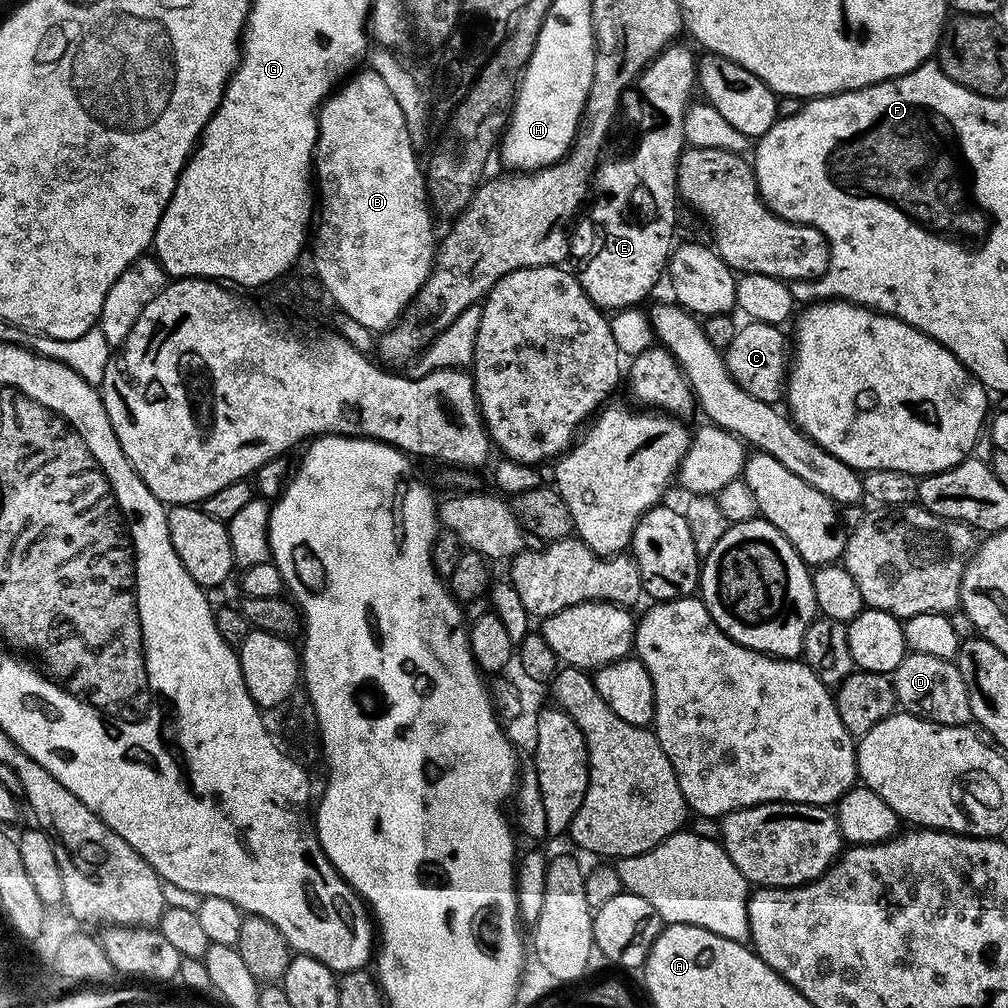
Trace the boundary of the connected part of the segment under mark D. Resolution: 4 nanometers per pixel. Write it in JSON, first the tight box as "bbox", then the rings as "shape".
{"bbox":[890,652,973,728],"shape":[[[908,652],[890,675],[897,705],[911,716],[942,726],[959,728],[973,723],[970,694],[966,690],[966,682],[962,678],[959,666],[953,661],[934,658],[934,654]]]}

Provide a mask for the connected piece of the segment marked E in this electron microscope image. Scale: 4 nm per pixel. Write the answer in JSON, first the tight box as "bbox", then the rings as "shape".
{"bbox":[578,42,698,310],"shape":[[[673,42],[669,44],[668,47],[663,48],[662,51],[657,52],[656,55],[651,57],[648,63],[644,65],[638,76],[638,89],[643,96],[645,105],[647,105],[651,111],[653,108],[653,110],[657,112],[656,125],[654,125],[653,128],[650,129],[649,132],[637,142],[636,149],[634,149],[629,156],[620,156],[617,160],[606,161],[607,159],[605,159],[594,172],[595,191],[597,188],[597,190],[604,195],[598,197],[596,201],[594,201],[595,199],[591,201],[591,204],[593,203],[592,224],[596,227],[597,234],[600,235],[600,249],[598,249],[597,252],[594,253],[584,265],[581,266],[581,268],[578,268],[578,279],[580,285],[582,285],[582,287],[586,290],[588,297],[590,297],[590,299],[596,303],[596,307],[601,310],[609,310],[608,308],[612,308],[611,310],[619,310],[622,308],[634,308],[643,305],[643,300],[651,294],[652,287],[659,282],[660,276],[662,280],[662,277],[665,275],[668,267],[668,258],[672,255],[674,247],[674,239],[672,240],[672,235],[676,232],[676,204],[678,205],[678,193],[676,190],[676,183],[678,182],[678,162],[680,161],[680,156],[684,153],[684,149],[686,147],[684,143],[684,115],[687,114],[690,107],[690,101],[693,99],[693,97],[691,98],[692,88],[694,92],[694,89],[698,84],[698,77],[696,74],[696,66],[698,63],[697,53],[692,53],[686,45],[680,43],[681,42]]]}

